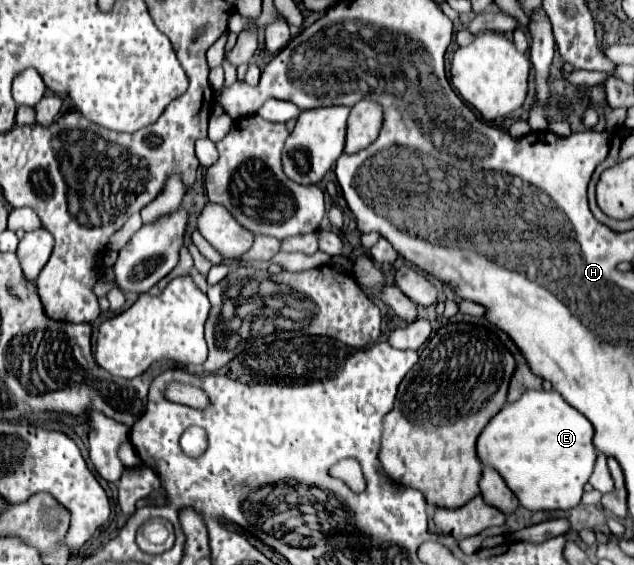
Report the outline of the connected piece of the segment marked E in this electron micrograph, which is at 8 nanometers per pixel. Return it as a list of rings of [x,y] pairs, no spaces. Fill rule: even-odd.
[[[529,390],[517,402],[503,406],[501,412],[491,418],[491,422],[485,426],[477,440],[477,456],[481,456],[483,466],[491,466],[501,474],[505,484],[527,510],[569,510],[581,502],[583,486],[593,472],[597,452],[591,444],[591,438],[591,422],[573,406],[569,406],[559,396],[559,392]]]

